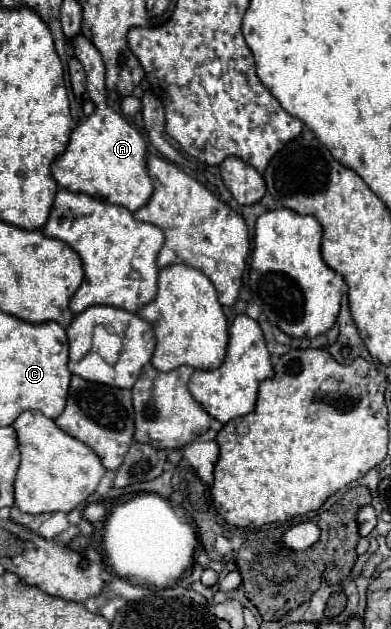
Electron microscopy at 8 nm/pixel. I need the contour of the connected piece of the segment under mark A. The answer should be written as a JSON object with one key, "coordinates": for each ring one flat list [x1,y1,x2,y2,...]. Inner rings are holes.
{"coordinates":[[82,35,74,39,74,49,78,61,86,69,88,97,96,105,96,109,84,123,80,123,72,131,64,155,60,155,52,165,52,175,56,183,68,191,86,193,106,203,122,205,134,213,144,207,154,193,154,185,146,167,146,141,138,133,138,129,128,125,126,119,106,103,104,63,98,49,94,49,94,45]]}

